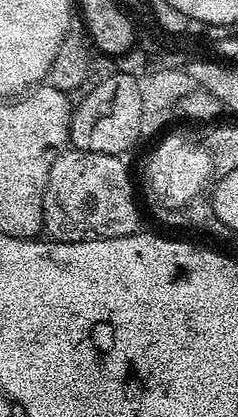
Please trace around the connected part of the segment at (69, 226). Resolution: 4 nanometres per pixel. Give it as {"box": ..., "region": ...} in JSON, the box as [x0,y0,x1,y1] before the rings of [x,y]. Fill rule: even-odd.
{"box":[43,149,141,242],"region":[[[66,149],[51,164],[51,172],[47,176],[45,195],[43,196],[43,230],[54,242],[86,242],[96,238],[118,238],[138,233],[141,214],[137,211],[139,198],[133,195],[133,178],[125,167],[126,159],[115,154],[103,152],[87,152],[86,150]]]}

